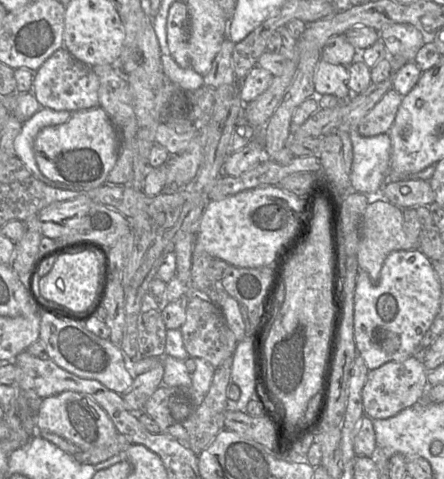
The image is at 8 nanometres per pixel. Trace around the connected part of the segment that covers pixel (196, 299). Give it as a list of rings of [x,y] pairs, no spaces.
[[[193,295],[187,304],[186,321],[180,328],[185,349],[189,358],[184,360],[187,372],[192,375],[196,369],[194,358],[202,358],[214,368],[219,367],[226,359],[232,357],[237,340],[229,328],[226,319],[219,306],[209,299],[199,295]]]

